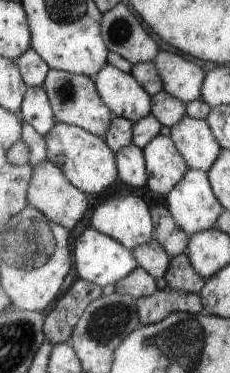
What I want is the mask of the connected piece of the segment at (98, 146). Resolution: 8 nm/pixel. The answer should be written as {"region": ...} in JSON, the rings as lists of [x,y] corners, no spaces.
{"region":[[[55,122],[53,129],[51,129],[49,134],[45,135],[44,138],[46,139],[47,158],[62,167],[66,177],[70,179],[70,182],[78,187],[79,190],[87,191],[87,194],[99,194],[99,192],[102,192],[106,195],[118,186],[116,156],[111,148],[105,144],[103,137],[91,134],[89,131],[83,130],[81,127],[75,125]]]}

